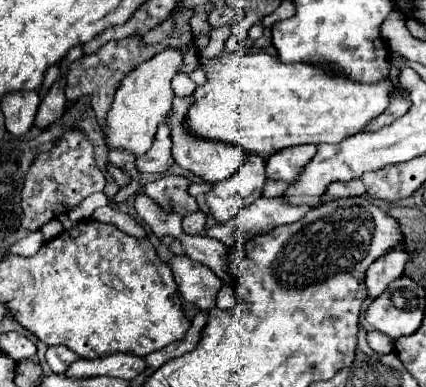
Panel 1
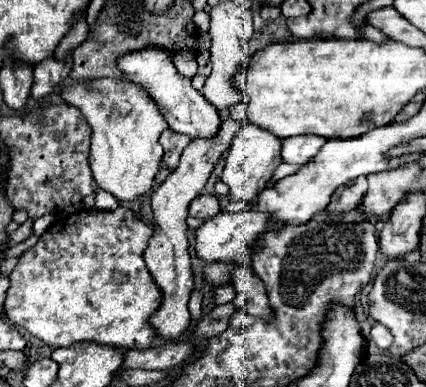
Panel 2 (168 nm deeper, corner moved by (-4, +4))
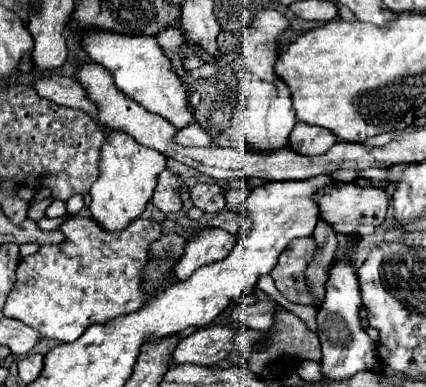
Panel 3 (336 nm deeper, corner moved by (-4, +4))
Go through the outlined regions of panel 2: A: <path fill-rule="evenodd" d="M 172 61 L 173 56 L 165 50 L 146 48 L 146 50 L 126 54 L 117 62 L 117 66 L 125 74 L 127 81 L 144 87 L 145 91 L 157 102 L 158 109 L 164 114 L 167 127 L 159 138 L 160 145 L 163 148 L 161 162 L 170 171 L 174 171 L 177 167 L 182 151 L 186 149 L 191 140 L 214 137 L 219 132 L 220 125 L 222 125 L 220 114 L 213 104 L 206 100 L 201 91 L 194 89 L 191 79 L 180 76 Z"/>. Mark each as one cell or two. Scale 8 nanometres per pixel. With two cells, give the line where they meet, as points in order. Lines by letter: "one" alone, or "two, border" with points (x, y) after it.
A: two, border (167, 127), (177, 133), (183, 133), (191, 139)

